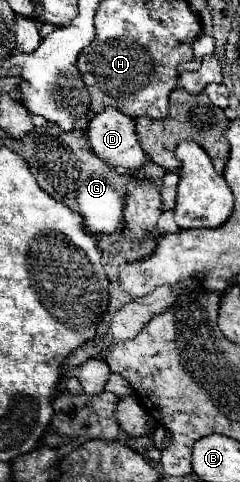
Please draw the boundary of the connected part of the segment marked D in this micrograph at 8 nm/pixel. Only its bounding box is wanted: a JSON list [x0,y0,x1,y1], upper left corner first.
[87,108,147,170]

